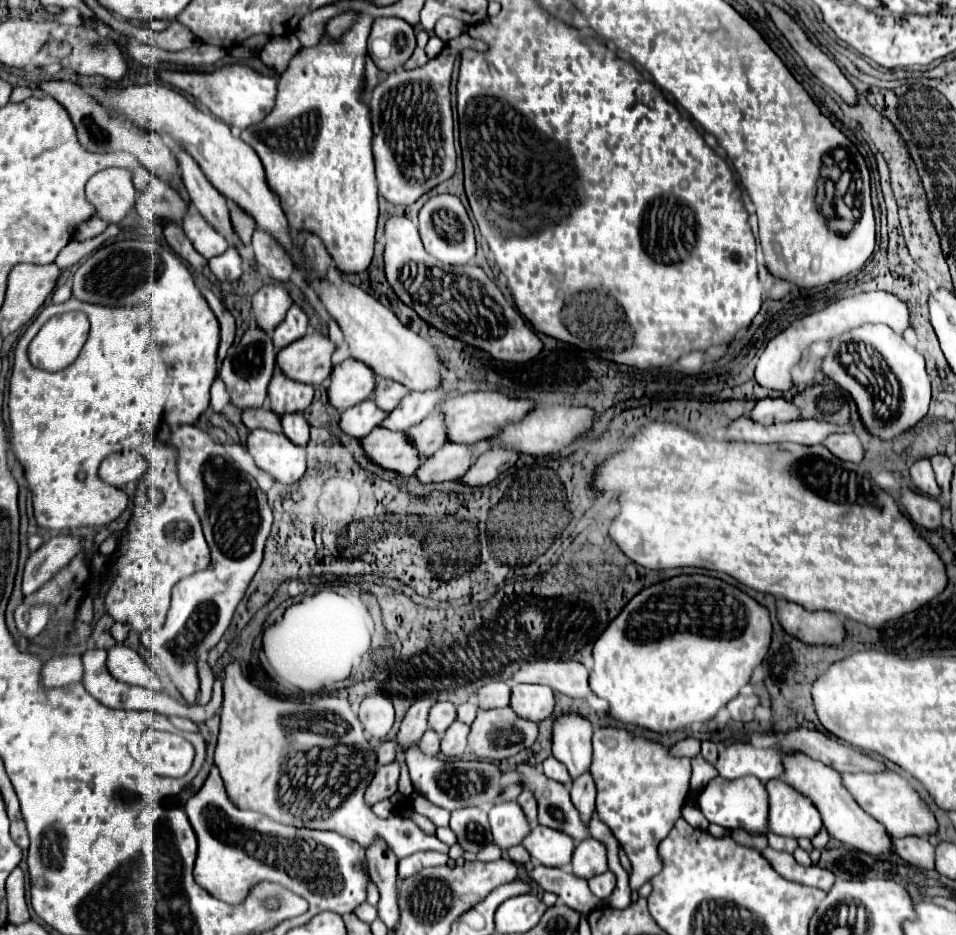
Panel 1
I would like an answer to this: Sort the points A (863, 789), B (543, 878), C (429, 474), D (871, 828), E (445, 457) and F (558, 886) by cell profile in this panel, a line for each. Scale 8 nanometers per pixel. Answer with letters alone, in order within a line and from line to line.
A
B F
C E
D

